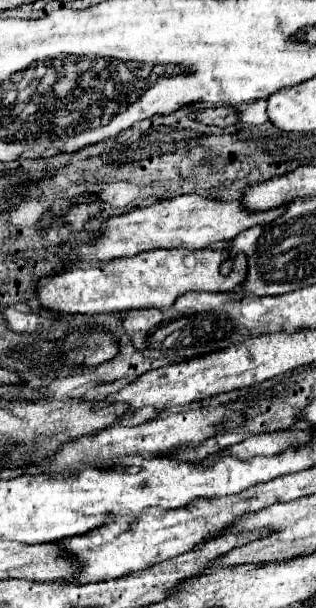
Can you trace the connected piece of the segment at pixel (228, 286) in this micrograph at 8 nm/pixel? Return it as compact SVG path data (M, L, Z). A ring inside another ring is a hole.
M149 250L133 258L117 258L99 266L73 266L49 278L37 300L43 308L69 314L101 314L125 312L133 308L171 308L173 302L191 290L233 292L247 274L245 254L233 256L233 266L227 276L221 274L221 264L229 260L229 250Z

